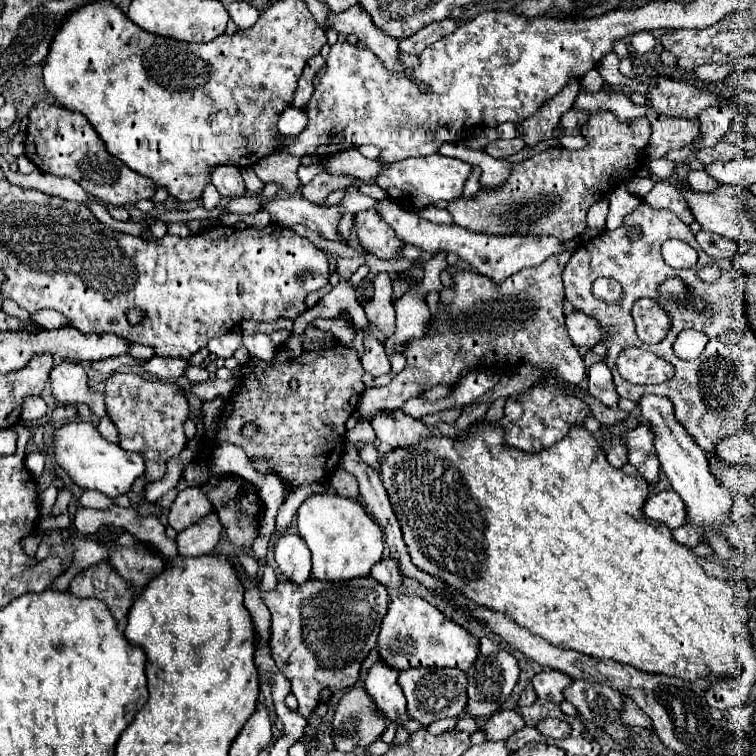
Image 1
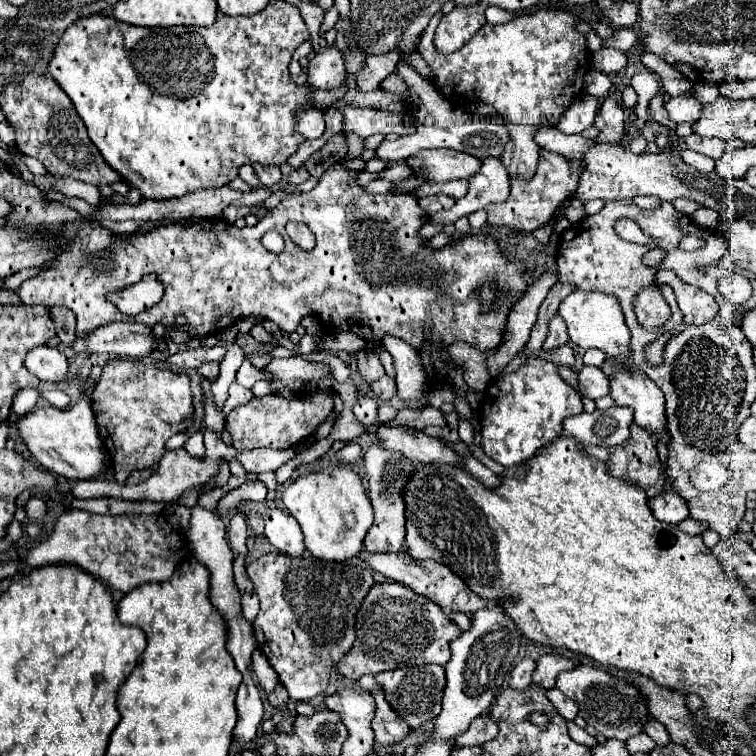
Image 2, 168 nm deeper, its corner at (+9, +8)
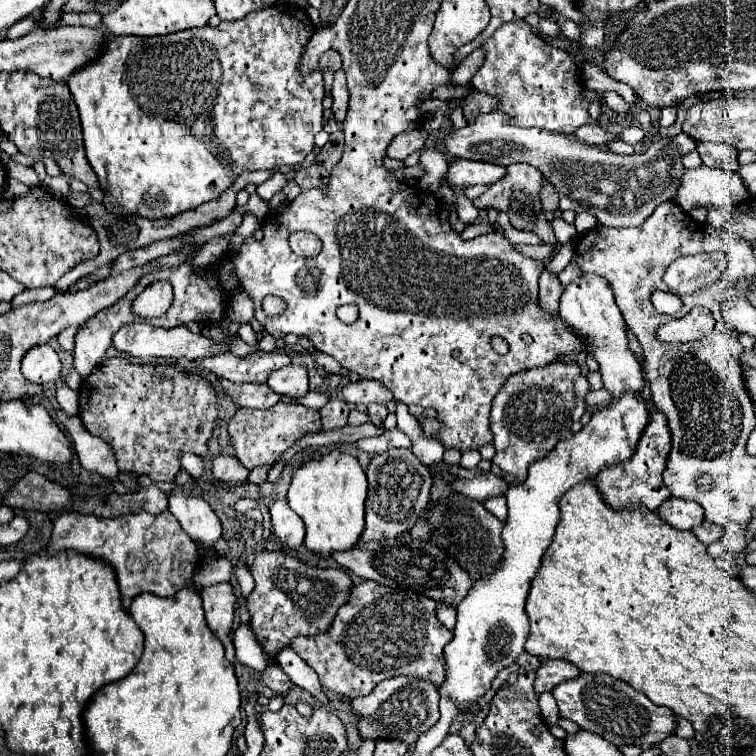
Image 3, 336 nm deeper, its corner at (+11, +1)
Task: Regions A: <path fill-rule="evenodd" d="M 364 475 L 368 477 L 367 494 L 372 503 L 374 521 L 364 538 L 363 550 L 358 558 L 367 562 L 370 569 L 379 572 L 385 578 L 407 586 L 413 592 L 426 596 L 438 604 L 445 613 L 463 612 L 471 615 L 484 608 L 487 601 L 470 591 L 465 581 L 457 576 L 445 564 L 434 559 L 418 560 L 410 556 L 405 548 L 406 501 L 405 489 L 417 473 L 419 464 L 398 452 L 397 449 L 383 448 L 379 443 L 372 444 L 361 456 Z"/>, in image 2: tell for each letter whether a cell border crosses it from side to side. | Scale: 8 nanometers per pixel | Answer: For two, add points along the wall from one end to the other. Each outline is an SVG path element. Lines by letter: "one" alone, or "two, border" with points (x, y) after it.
A: two, border (404, 548), (398, 551), (383, 552), (364, 549)

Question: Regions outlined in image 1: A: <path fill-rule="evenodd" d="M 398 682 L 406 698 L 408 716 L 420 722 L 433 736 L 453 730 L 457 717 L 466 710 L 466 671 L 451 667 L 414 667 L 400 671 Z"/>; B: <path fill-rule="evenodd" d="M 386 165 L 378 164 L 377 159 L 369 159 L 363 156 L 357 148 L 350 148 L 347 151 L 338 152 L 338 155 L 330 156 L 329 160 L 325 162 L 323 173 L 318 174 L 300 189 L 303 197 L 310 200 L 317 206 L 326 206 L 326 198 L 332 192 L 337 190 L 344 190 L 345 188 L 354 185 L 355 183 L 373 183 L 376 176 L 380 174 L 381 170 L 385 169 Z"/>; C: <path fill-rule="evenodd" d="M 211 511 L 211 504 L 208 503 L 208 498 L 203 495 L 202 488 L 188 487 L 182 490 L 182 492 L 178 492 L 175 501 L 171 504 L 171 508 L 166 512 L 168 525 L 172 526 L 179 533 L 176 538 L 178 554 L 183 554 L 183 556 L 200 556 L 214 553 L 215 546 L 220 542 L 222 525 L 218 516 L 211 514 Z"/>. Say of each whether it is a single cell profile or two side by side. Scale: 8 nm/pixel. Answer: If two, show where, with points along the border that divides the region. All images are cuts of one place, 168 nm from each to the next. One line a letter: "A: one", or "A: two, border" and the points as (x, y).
A: two, border (456, 717), (441, 717), (431, 721), (425, 727)
B: two, border (323, 173), (351, 176), (357, 182)
C: two, border (210, 512), (185, 527), (179, 533)

